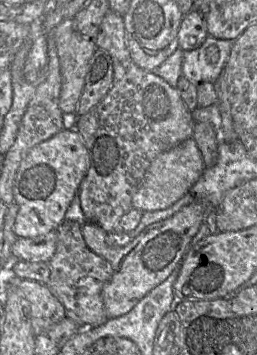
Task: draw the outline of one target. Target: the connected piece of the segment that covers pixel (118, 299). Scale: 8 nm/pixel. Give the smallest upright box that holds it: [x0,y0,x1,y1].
[81,202,207,318]

